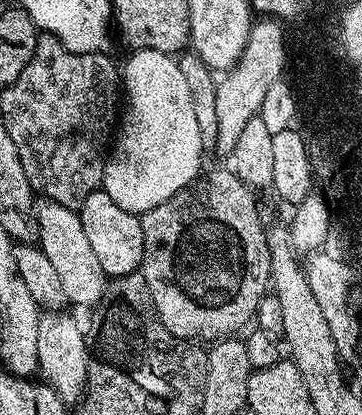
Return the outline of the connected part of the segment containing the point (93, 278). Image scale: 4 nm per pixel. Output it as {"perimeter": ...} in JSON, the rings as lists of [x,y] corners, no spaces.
{"perimeter":[[[42,200],[36,206],[36,210],[37,241],[43,255],[47,255],[47,259],[62,280],[66,300],[70,304],[96,306],[105,293],[109,279],[100,266],[90,241],[87,240],[87,234],[83,232],[80,216],[74,210],[54,201]]]}

